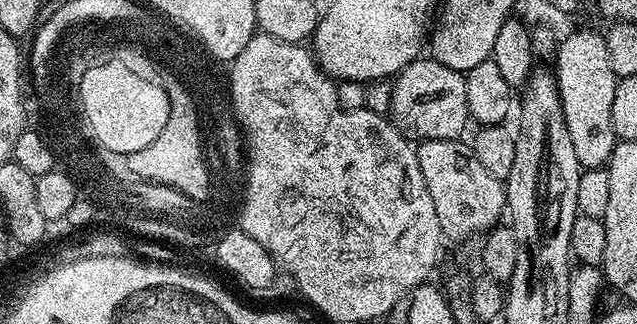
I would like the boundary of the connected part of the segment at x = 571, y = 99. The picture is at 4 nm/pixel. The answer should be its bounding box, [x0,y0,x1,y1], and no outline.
[552,31,618,169]

